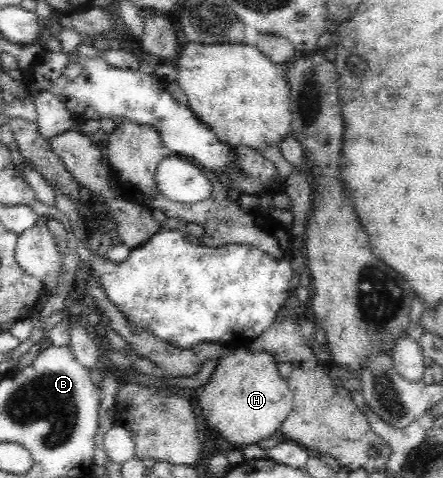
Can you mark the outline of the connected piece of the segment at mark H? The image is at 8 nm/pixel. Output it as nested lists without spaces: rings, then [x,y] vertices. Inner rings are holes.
[[[238,348],[233,355],[218,360],[210,380],[196,390],[194,402],[199,413],[203,413],[207,427],[227,443],[239,447],[273,437],[293,412],[294,395],[279,374],[273,356]]]

